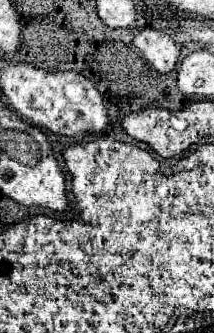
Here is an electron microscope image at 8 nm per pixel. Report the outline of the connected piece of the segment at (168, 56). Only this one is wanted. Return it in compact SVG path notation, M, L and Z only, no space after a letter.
M144 29L134 37L134 45L144 53L148 63L161 74L170 73L178 65L180 49L164 33Z

